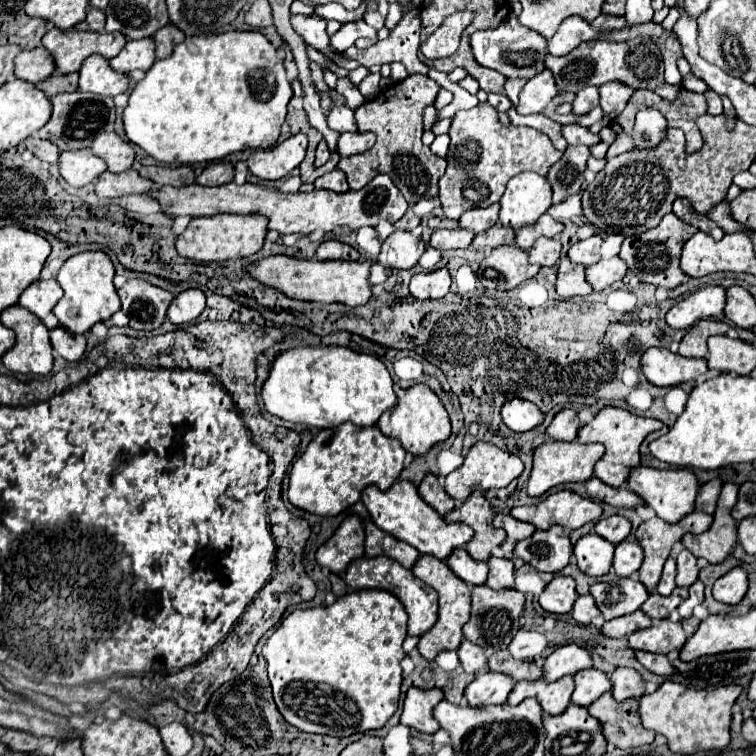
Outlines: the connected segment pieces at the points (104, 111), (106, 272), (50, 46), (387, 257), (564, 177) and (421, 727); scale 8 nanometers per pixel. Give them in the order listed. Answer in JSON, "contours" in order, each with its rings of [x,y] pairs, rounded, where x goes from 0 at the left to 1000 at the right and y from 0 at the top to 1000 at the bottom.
{"contours":[[[[97,120],[97,123],[78,123],[78,126],[67,128],[67,136],[70,136],[67,157],[60,168],[54,168],[49,173],[49,179],[54,184],[65,184],[67,189],[73,189],[81,200],[99,200],[99,197],[118,194],[123,189],[126,179],[139,173],[139,168],[152,160],[149,128]]],[[[112,332],[91,340],[81,358],[75,361],[75,372],[83,380],[83,393],[70,406],[70,417],[78,422],[81,433],[97,440],[115,440],[126,427],[142,425],[152,411],[157,411],[157,390],[149,380],[152,353],[139,332]]],[[[70,36],[57,49],[57,62],[67,67],[75,83],[75,94],[81,97],[104,94],[107,83],[123,70],[147,78],[163,65],[165,57],[168,49],[160,46],[160,41],[126,44],[126,41],[102,41],[102,38],[81,41]]],[[[525,303],[517,308],[507,324],[499,348],[509,356],[544,356],[562,332],[562,319],[549,313],[544,306]]],[[[776,192],[750,194],[745,208],[726,224],[726,242],[731,247],[731,271],[747,266],[755,258],[766,258],[774,245],[774,224],[782,200]]],[[[544,909],[536,922],[533,943],[530,943],[530,959],[538,959],[557,970],[575,970],[581,964],[581,956],[570,951],[570,938],[586,925],[583,911],[554,911]]]]}

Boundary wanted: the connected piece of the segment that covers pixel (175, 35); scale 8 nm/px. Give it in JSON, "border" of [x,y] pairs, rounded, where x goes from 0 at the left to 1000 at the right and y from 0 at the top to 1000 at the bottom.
{"border":[[[218,33],[216,38],[210,38],[205,44],[205,60],[208,60],[208,78],[218,78],[229,70],[231,60],[245,54],[245,44],[239,38],[234,38],[231,33]]]}

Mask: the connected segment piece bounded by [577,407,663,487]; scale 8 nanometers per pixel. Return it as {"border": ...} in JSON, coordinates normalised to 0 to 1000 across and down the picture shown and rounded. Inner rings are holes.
{"border":[[[798,538],[784,557],[779,557],[776,562],[766,565],[763,573],[763,583],[766,586],[798,586],[800,589],[800,602],[787,612],[784,628],[792,631],[798,639],[808,642],[808,644],[821,644],[832,628],[832,620],[845,615],[845,589],[848,583],[874,567],[877,560],[872,554],[858,554],[858,552],[845,552],[832,546],[829,541],[821,538]]]}

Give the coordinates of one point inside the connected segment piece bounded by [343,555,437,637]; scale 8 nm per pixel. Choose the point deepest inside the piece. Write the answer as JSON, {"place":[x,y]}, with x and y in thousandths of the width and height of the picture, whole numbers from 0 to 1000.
{"place":[556,794]}

